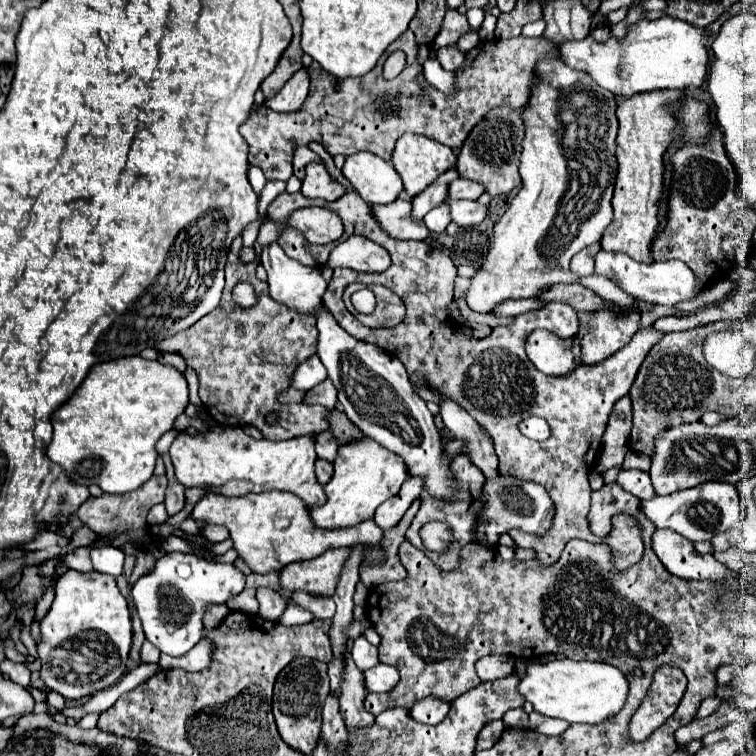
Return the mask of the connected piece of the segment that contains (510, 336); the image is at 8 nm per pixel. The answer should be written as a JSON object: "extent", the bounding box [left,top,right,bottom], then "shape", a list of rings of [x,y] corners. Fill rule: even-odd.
{"extent":[267,192,663,570],"shape":[[[301,192],[279,194],[267,208],[267,216],[273,218],[277,224],[287,224],[289,214],[293,210],[305,206],[325,206],[341,216],[343,220],[343,240],[361,234],[369,240],[377,242],[391,254],[391,266],[385,272],[355,272],[349,268],[335,268],[333,280],[327,284],[327,292],[323,296],[323,304],[329,306],[333,314],[337,314],[337,322],[357,340],[365,340],[375,344],[377,348],[397,356],[403,366],[407,368],[409,380],[415,386],[425,390],[437,390],[445,400],[457,402],[465,408],[497,442],[495,450],[499,454],[499,474],[501,476],[515,476],[525,482],[537,482],[545,486],[547,494],[555,504],[553,526],[543,534],[525,534],[521,530],[511,530],[511,538],[521,548],[533,548],[537,558],[545,564],[555,562],[563,546],[571,538],[581,538],[589,542],[605,542],[613,548],[615,562],[621,570],[633,566],[643,554],[643,540],[641,540],[641,524],[631,514],[615,514],[613,528],[607,536],[599,538],[589,530],[589,506],[591,506],[591,486],[589,486],[589,472],[591,466],[601,450],[603,434],[609,422],[609,414],[613,404],[627,396],[629,386],[635,380],[635,374],[651,350],[651,346],[663,334],[657,330],[639,330],[633,340],[611,354],[607,360],[591,366],[579,364],[569,378],[549,378],[539,370],[533,370],[533,362],[529,362],[525,354],[525,336],[533,330],[543,328],[557,338],[569,338],[577,334],[579,322],[577,314],[571,306],[563,302],[547,302],[543,308],[519,314],[507,326],[495,326],[489,336],[473,338],[465,336],[457,324],[453,324],[449,306],[453,302],[453,282],[457,278],[457,266],[453,260],[443,252],[431,248],[427,242],[419,240],[393,240],[389,238],[373,220],[371,208],[361,196],[357,194],[343,194],[335,202],[319,202],[307,200]],[[351,282],[363,284],[383,284],[399,294],[407,306],[407,314],[403,322],[391,330],[379,328],[365,328],[357,322],[357,318],[345,310],[341,300],[343,290]],[[529,416],[541,416],[551,426],[551,436],[545,442],[535,442],[525,438],[519,430],[519,422]]]}

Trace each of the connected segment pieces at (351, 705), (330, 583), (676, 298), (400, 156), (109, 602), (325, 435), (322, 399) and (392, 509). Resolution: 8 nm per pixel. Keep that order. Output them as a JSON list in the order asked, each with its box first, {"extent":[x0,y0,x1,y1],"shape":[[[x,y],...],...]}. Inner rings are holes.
[{"extent":[341,652,375,732],"shape":[[[349,652],[345,654],[347,666],[343,672],[343,692],[341,692],[341,716],[345,720],[345,726],[349,732],[357,732],[363,728],[373,726],[375,716],[369,714],[363,708],[365,700],[365,684],[363,684],[363,672],[357,670],[353,660],[349,658]]]},{"extent":[281,548,351,596],"shape":[[[329,548],[315,560],[303,560],[289,564],[281,570],[283,590],[305,590],[319,596],[333,596],[337,578],[349,558],[351,548]]]},{"extent":[595,252,703,306],"shape":[[[599,252],[595,256],[595,272],[601,276],[611,278],[619,288],[635,296],[637,300],[651,302],[651,304],[663,304],[663,306],[675,306],[685,300],[697,298],[703,290],[699,288],[697,276],[689,266],[681,260],[667,260],[667,262],[653,262],[653,264],[639,264],[625,254],[613,254],[613,252]]]},{"extent":[391,134,455,196],"shape":[[[403,134],[397,144],[395,144],[395,150],[393,150],[393,156],[391,156],[391,162],[395,166],[395,170],[399,172],[403,184],[405,184],[405,192],[407,196],[415,196],[417,192],[425,190],[431,182],[435,182],[441,172],[445,170],[451,170],[455,166],[455,154],[449,146],[441,144],[441,142],[433,142],[431,138],[427,136],[419,136],[419,134]]]},{"extent":[39,568,131,700],"shape":[[[69,568],[63,576],[59,576],[55,584],[55,600],[49,608],[47,616],[41,620],[41,642],[39,642],[39,658],[43,662],[41,680],[45,686],[57,690],[65,698],[79,700],[93,692],[113,686],[125,672],[129,650],[131,650],[131,610],[125,596],[119,592],[115,578],[109,574],[93,572],[77,572]]]},{"extent":[313,430,339,462],"shape":[[[325,430],[325,432],[315,434],[313,440],[315,440],[317,456],[319,456],[319,458],[325,458],[325,460],[329,460],[329,462],[333,462],[335,456],[337,456],[337,448],[339,448],[339,442],[335,440],[335,436],[333,436],[329,430]]]},{"extent":[303,380,337,408],"shape":[[[323,380],[321,384],[317,384],[315,388],[307,390],[305,392],[305,398],[303,398],[305,404],[319,404],[319,406],[325,406],[325,408],[335,408],[337,406],[337,390],[335,386],[331,384],[331,380]]]},{"extent":[373,478,417,530],"shape":[[[409,478],[409,480],[401,486],[399,494],[395,494],[393,498],[389,498],[389,502],[383,502],[383,504],[377,508],[373,520],[375,520],[383,530],[397,526],[397,522],[403,518],[403,514],[405,514],[407,508],[411,506],[411,502],[417,498],[413,484],[415,484],[415,480]]]}]

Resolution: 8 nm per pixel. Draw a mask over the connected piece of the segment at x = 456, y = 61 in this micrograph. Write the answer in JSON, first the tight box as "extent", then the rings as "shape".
{"extent":[437,46,465,70],"shape":[[[445,46],[445,48],[439,50],[437,60],[441,62],[441,66],[443,66],[445,70],[457,70],[457,68],[463,66],[465,54],[461,54],[461,52],[457,50],[457,46]]]}

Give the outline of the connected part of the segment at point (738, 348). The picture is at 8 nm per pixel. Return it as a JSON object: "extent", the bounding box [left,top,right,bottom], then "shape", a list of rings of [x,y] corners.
{"extent":[703,330,755,378],"shape":[[[727,330],[707,336],[703,354],[711,366],[733,378],[749,376],[753,370],[755,352],[741,332]]]}

